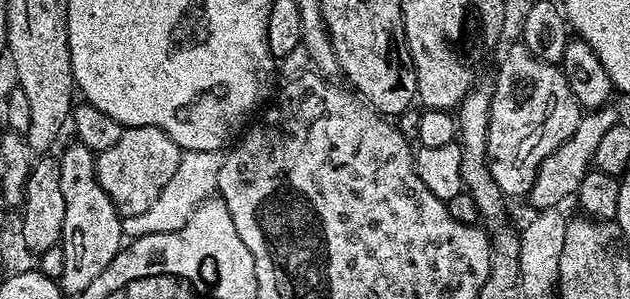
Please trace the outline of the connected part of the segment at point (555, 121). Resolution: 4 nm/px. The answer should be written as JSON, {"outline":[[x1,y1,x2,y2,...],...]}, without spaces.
{"outline":[[523,43,512,45,505,51,496,73,496,85,491,86,491,91,488,124,490,175,505,198,523,198,532,190,542,159,574,135,582,110,574,99,574,91,570,91,570,83,566,83,563,68,546,63]]}

